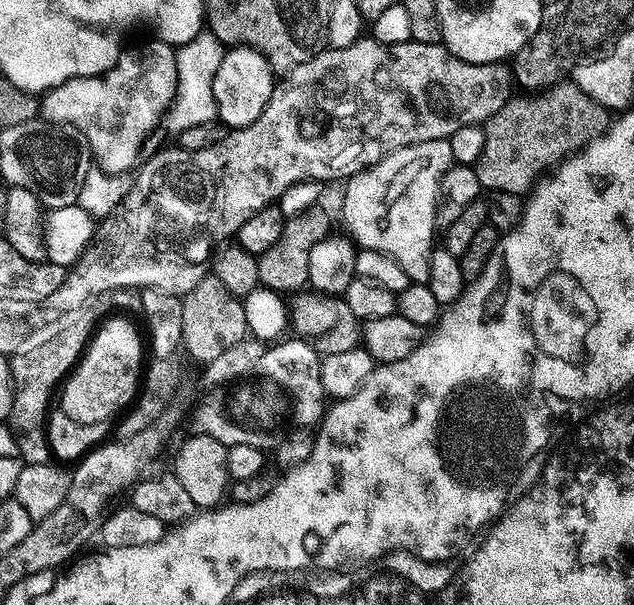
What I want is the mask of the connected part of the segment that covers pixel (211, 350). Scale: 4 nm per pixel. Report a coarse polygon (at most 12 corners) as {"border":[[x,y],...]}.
{"border":[[207,275],[182,297],[182,345],[209,363],[247,340],[245,304]]}

